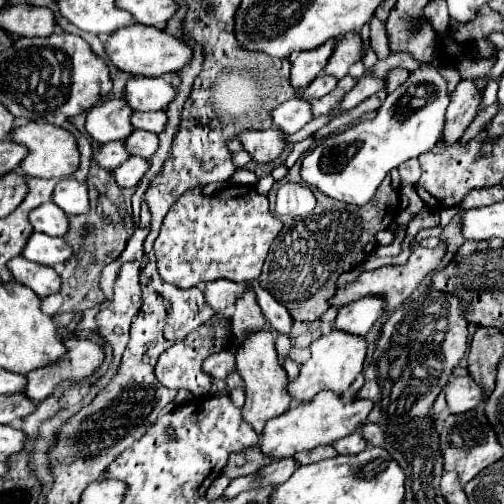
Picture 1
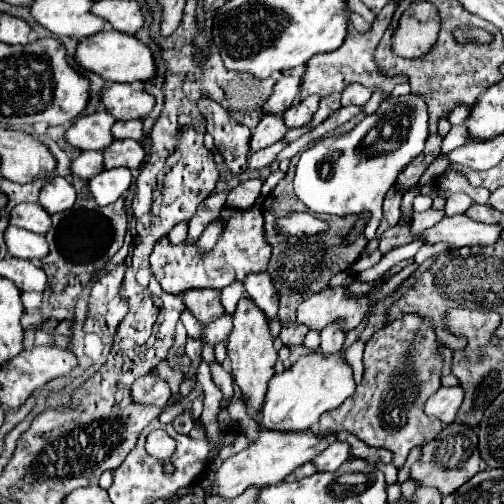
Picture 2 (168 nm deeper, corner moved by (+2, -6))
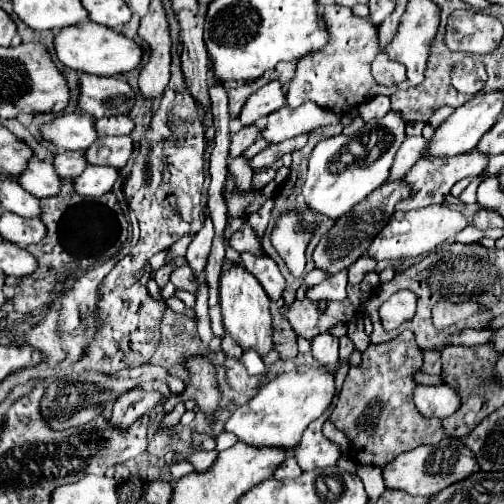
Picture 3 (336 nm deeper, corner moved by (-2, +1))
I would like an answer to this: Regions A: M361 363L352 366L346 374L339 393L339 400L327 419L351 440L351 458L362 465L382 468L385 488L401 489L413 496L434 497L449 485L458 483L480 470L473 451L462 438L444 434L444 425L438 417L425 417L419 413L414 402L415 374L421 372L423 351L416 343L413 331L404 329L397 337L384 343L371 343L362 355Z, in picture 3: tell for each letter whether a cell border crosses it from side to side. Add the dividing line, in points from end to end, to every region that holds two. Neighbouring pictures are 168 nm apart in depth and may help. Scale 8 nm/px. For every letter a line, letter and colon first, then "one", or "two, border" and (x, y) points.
A: two, border (444, 434), (435, 444), (420, 444), (415, 448), (401, 452), (383, 468)

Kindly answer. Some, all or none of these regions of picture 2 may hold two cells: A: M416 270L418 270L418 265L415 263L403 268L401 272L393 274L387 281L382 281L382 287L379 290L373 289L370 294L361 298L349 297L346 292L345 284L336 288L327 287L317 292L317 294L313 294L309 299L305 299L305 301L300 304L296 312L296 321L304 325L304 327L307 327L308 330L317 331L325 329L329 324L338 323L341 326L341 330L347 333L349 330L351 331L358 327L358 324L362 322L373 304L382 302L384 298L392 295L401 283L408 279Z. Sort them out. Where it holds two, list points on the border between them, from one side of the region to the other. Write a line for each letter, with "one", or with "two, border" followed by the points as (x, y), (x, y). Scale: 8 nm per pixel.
A: one

